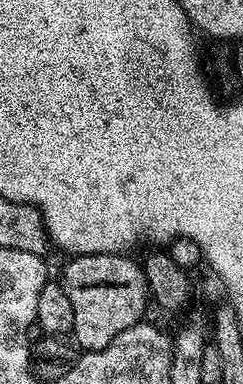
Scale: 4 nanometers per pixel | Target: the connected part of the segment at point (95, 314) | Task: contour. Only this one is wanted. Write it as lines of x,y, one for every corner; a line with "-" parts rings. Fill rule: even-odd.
98,252
92,256
78,256
71,260
63,268
61,283
65,294
69,294
69,302
73,306
73,340
84,353
101,351
103,347
109,346
113,338
120,336
125,330
135,327
144,319
149,305
149,293
145,274
137,259
130,260
130,255
116,254
114,252

